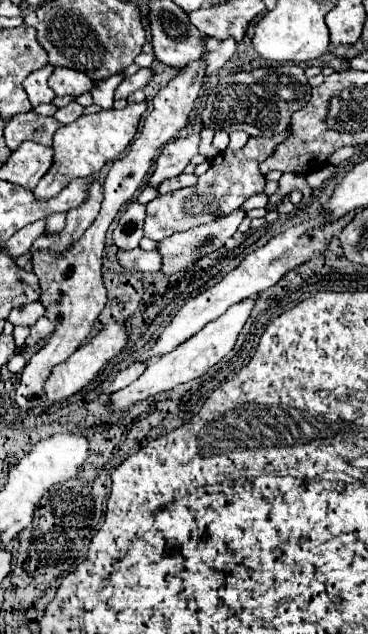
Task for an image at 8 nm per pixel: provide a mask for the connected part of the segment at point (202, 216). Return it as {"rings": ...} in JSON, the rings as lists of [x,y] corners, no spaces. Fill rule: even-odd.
{"rings":[[[283,130],[277,136],[263,138],[263,136],[251,136],[247,144],[241,150],[223,150],[211,160],[211,168],[199,176],[199,182],[189,188],[181,188],[169,194],[159,194],[155,200],[147,204],[147,218],[145,218],[145,236],[151,240],[167,238],[173,232],[183,232],[199,224],[207,224],[217,216],[225,216],[233,212],[235,208],[243,206],[245,200],[249,200],[255,194],[265,192],[265,176],[259,170],[259,162],[267,160],[273,150],[289,136],[289,130]]]}

